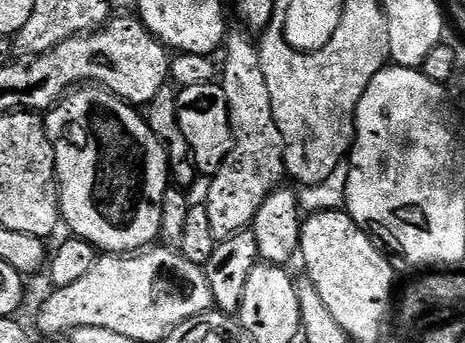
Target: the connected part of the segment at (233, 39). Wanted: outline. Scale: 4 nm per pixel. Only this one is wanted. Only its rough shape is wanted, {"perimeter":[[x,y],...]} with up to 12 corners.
{"perimeter":[[229,28],[218,84],[234,121],[207,182],[217,241],[286,177],[257,38]]}

